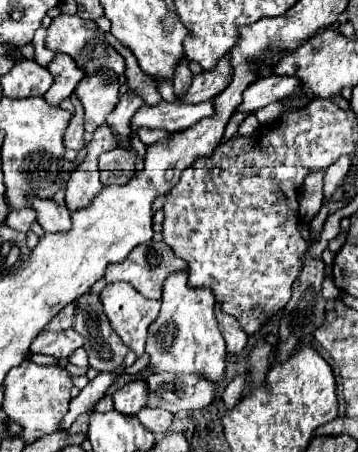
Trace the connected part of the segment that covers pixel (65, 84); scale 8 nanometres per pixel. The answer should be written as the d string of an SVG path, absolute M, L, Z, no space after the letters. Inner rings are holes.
M58 53L50 65L48 65L52 77L54 77L54 85L46 91L44 99L50 105L60 105L62 99L70 97L76 83L84 77L84 69L80 69L80 65L76 65L76 61L72 61L72 57Z

